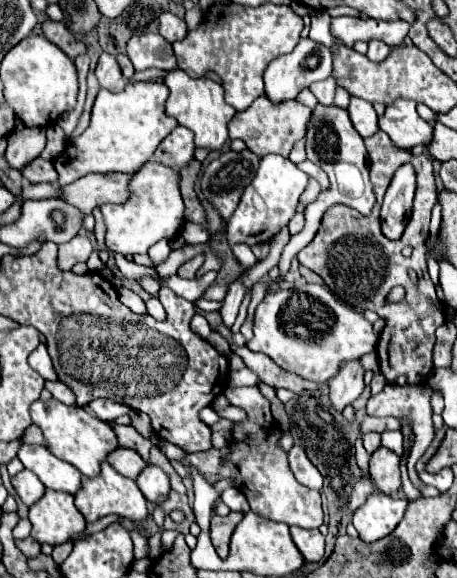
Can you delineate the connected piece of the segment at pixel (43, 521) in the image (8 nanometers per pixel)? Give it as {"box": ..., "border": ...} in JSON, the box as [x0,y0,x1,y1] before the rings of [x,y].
{"box":[30,490,86,544],"border":[[[46,490],[46,494],[30,508],[30,536],[40,544],[64,544],[70,536],[86,530],[86,520],[74,506],[74,496],[66,492]]]}

